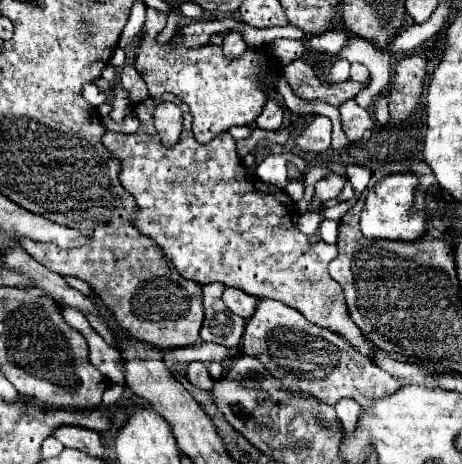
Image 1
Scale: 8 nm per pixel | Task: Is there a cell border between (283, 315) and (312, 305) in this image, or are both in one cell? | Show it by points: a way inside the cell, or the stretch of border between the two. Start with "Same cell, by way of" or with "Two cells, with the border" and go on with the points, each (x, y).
Two cells, with the border (259, 299), (279, 300), (292, 308), (298, 309), (312, 324), (342, 335), (342, 338), (345, 338), (350, 345)

